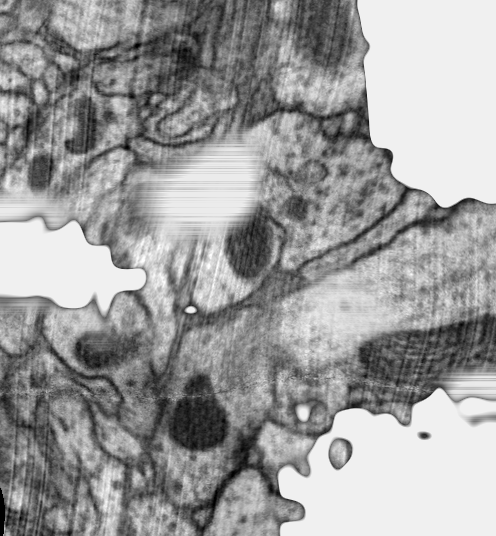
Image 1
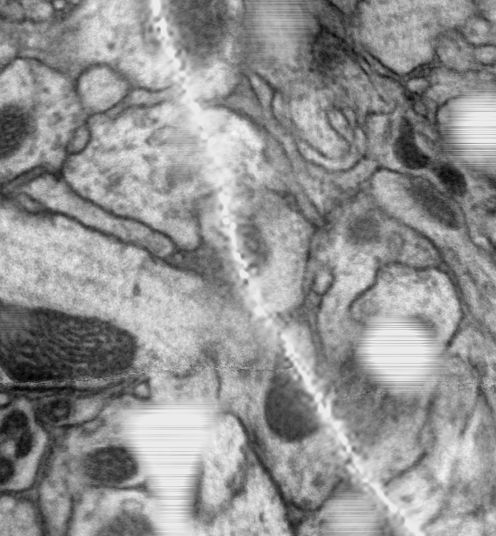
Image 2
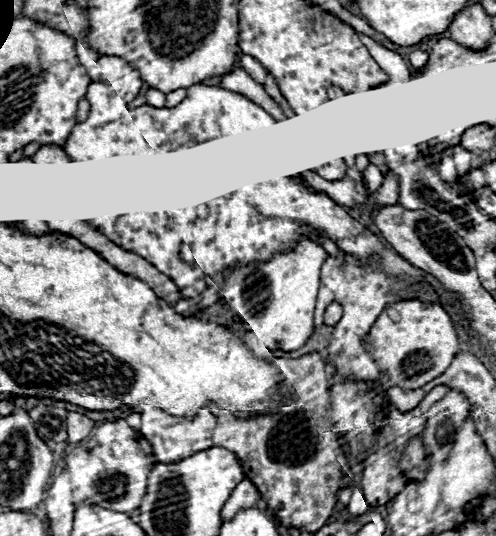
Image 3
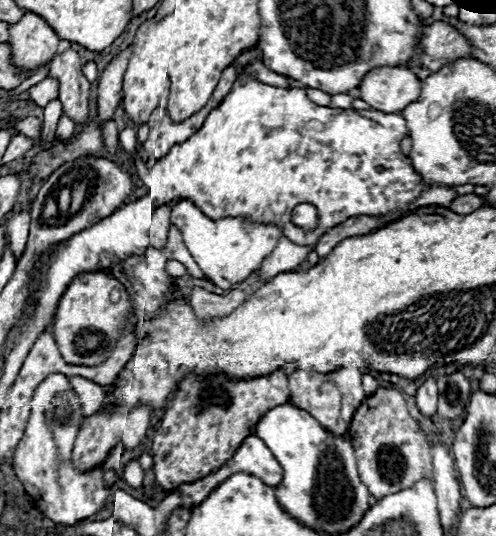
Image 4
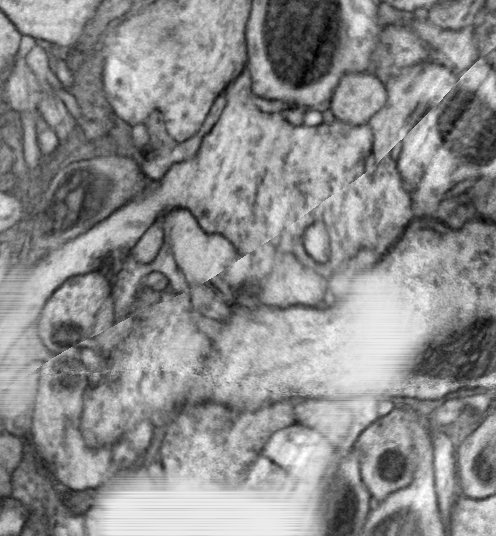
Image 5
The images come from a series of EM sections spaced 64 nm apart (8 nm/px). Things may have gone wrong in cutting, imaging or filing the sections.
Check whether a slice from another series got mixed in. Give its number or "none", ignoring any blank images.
none

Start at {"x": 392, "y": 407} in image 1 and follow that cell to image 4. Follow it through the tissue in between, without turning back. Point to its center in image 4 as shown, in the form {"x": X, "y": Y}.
{"x": 426, "y": 402}

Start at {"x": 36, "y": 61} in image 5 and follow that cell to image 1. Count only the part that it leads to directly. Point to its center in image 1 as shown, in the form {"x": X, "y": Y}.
{"x": 32, "y": 60}

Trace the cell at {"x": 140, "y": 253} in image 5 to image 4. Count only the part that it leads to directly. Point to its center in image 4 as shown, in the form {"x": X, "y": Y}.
{"x": 156, "y": 230}

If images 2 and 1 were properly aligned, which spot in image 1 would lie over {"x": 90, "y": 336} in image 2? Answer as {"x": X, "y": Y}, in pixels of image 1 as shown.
{"x": 409, "y": 349}

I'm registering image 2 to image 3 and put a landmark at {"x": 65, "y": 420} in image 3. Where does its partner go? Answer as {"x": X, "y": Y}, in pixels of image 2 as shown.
{"x": 66, "y": 406}

